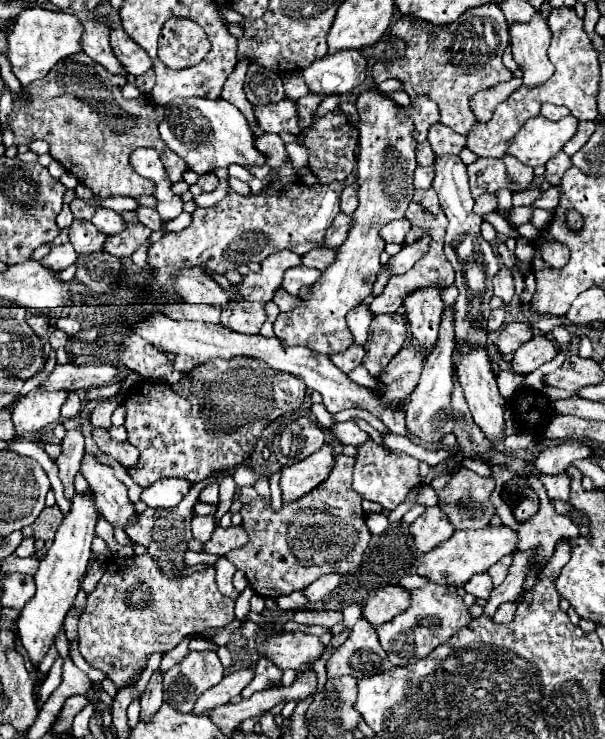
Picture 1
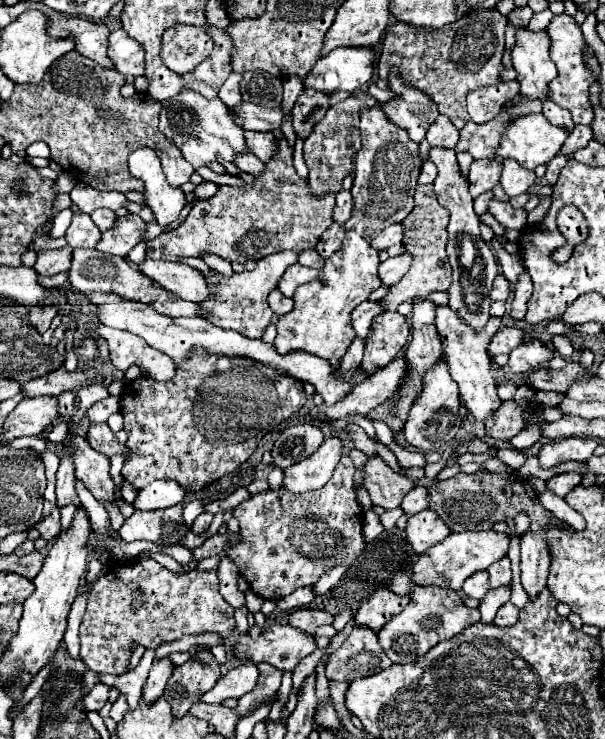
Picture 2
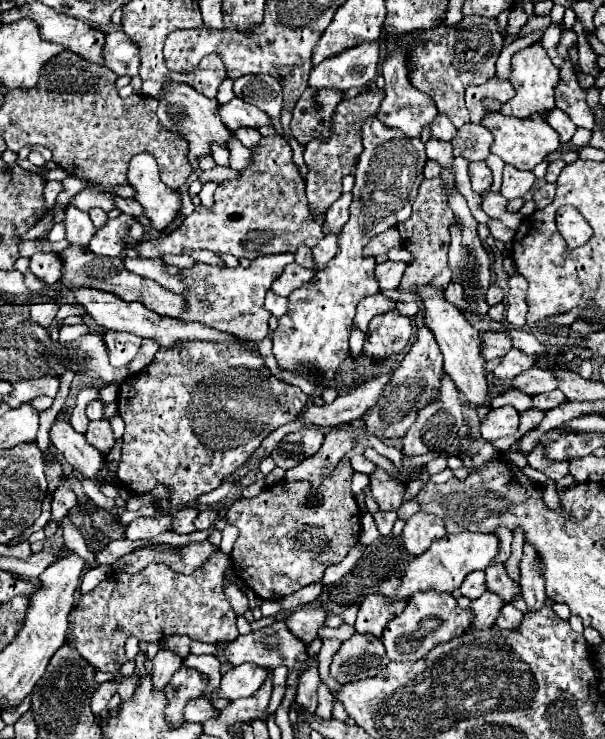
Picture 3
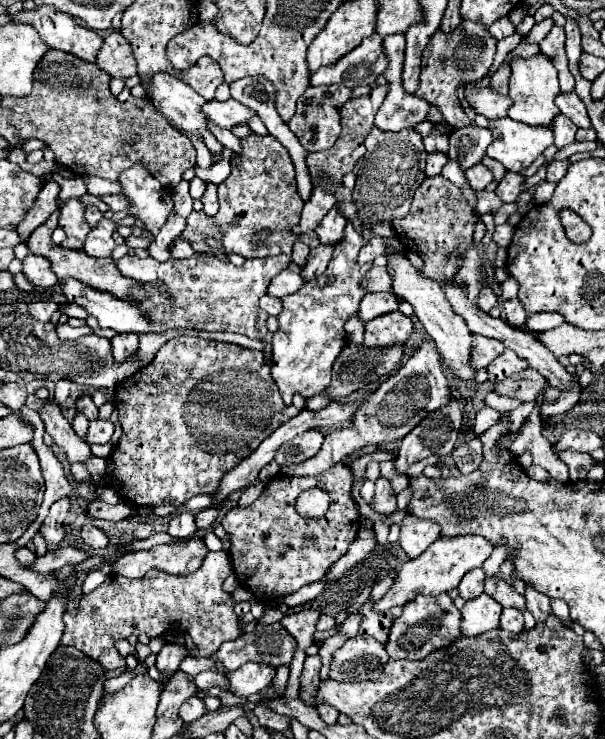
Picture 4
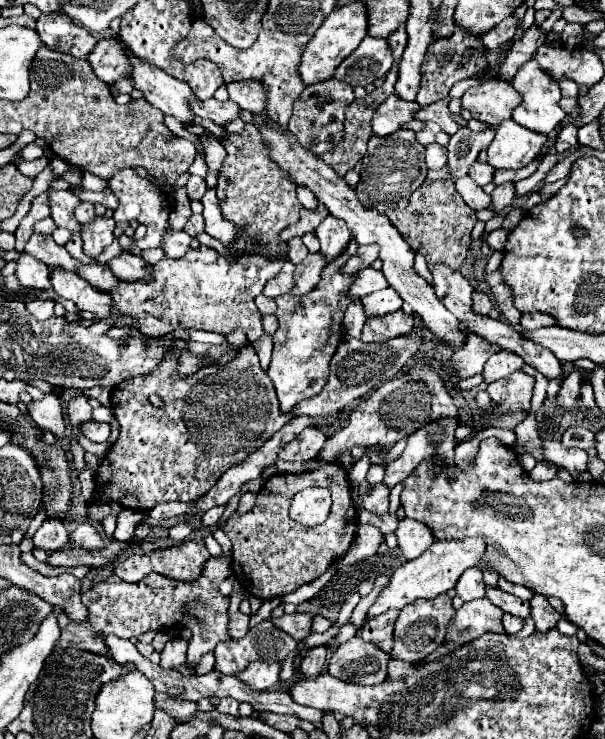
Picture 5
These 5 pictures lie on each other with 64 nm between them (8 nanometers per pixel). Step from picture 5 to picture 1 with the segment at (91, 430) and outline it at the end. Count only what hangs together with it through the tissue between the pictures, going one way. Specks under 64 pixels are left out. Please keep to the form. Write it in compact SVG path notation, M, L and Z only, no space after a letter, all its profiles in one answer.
M92 432L92 438L102 452L116 458L126 470L138 468L138 456L140 454L136 448L132 448L130 442L116 442L108 436L108 432Z

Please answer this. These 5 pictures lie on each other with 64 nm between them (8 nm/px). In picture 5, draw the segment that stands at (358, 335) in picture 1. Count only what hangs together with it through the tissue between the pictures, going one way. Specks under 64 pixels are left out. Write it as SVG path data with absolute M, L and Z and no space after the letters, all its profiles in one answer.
M386 288L386 290L380 290L380 292L372 292L368 296L362 298L362 304L364 304L364 312L366 316L384 316L388 312L396 312L402 308L402 300L400 296L396 294L394 288Z

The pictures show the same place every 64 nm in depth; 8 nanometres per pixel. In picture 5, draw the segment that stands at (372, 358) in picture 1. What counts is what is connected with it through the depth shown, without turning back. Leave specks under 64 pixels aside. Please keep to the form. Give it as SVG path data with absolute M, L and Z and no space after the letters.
M396 310L394 314L368 318L362 330L362 342L384 342L398 336L404 336L412 330L414 318L404 314L402 310Z

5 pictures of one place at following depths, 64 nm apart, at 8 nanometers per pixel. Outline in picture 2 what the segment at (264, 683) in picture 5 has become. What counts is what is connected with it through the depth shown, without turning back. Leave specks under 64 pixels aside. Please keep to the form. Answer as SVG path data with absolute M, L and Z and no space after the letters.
M256 664L236 666L230 672L226 672L220 678L220 684L216 684L212 690L208 690L200 700L206 704L222 704L228 698L240 698L254 688L256 680L258 680Z

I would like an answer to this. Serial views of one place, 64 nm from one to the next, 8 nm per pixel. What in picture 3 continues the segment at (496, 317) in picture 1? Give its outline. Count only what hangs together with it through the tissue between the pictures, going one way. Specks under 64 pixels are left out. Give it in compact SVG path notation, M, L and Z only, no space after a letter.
M422 288L416 294L422 296L422 300L424 300L422 306L420 306L424 310L424 322L434 332L436 342L442 350L444 372L454 380L454 384L466 396L466 400L470 402L470 406L474 410L484 408L492 398L490 396L490 386L488 386L488 380L486 380L486 360L482 356L482 336L486 332L482 332L478 328L472 328L472 324L464 318L464 314L458 308L452 308L452 304L446 302L442 290Z

